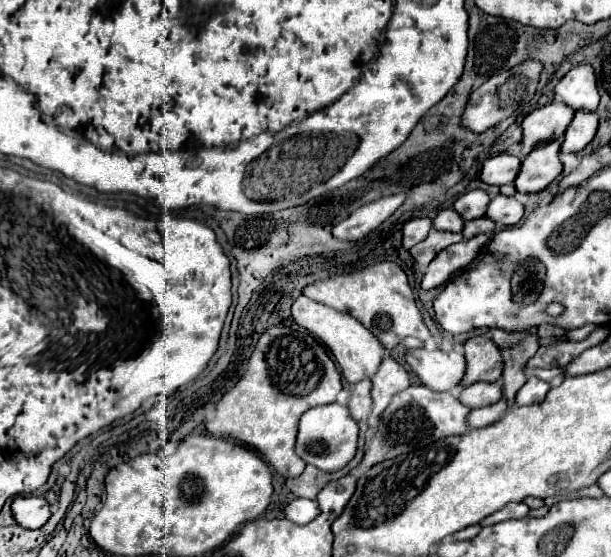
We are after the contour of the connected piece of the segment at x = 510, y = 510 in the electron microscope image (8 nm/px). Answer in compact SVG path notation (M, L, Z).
M509 503L501 511L485 517L479 525L489 527L489 525L497 525L499 521L507 521L507 519L523 519L527 513L529 513L529 507L525 503Z

